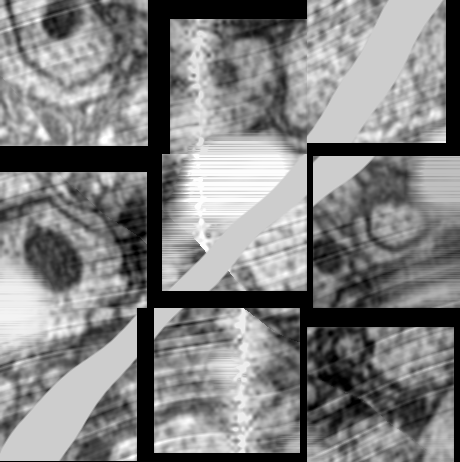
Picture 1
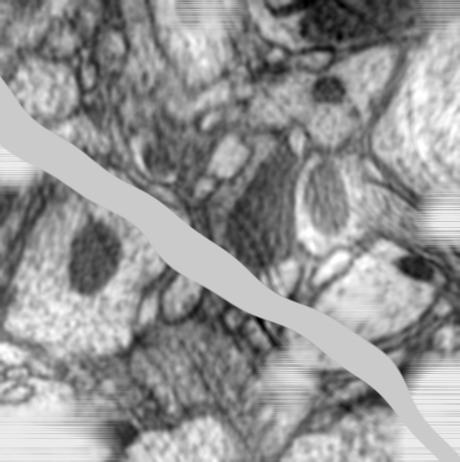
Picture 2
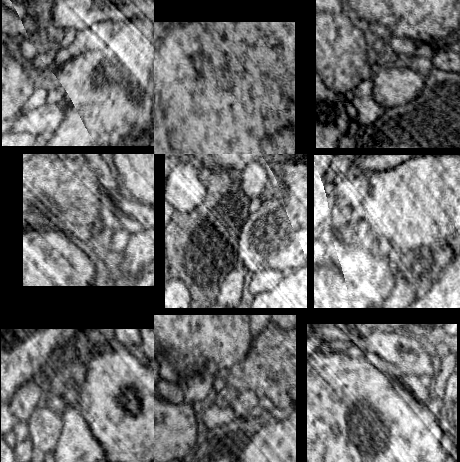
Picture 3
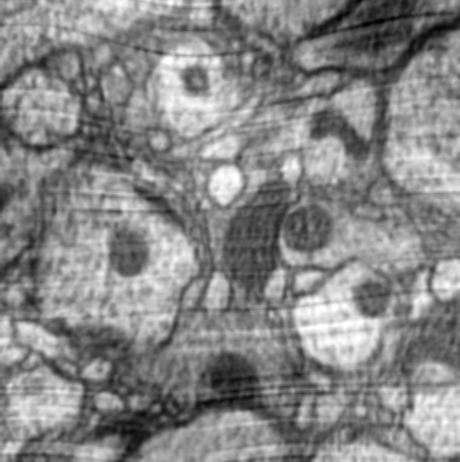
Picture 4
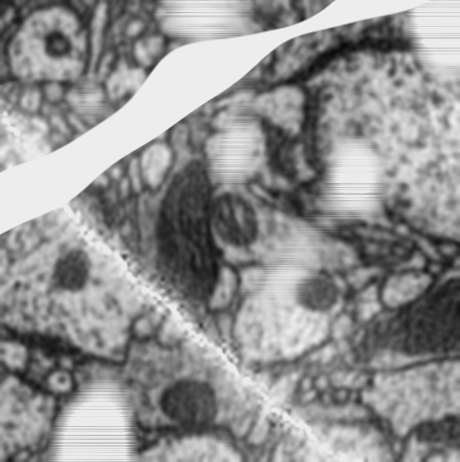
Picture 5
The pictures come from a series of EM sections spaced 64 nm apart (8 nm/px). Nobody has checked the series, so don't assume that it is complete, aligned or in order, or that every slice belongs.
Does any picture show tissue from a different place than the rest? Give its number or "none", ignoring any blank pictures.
none

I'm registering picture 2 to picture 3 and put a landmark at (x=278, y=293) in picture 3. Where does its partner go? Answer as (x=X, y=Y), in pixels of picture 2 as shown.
(x=354, y=272)

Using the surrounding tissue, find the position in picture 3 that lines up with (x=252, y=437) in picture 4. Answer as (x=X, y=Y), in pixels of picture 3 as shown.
(x=66, y=259)

